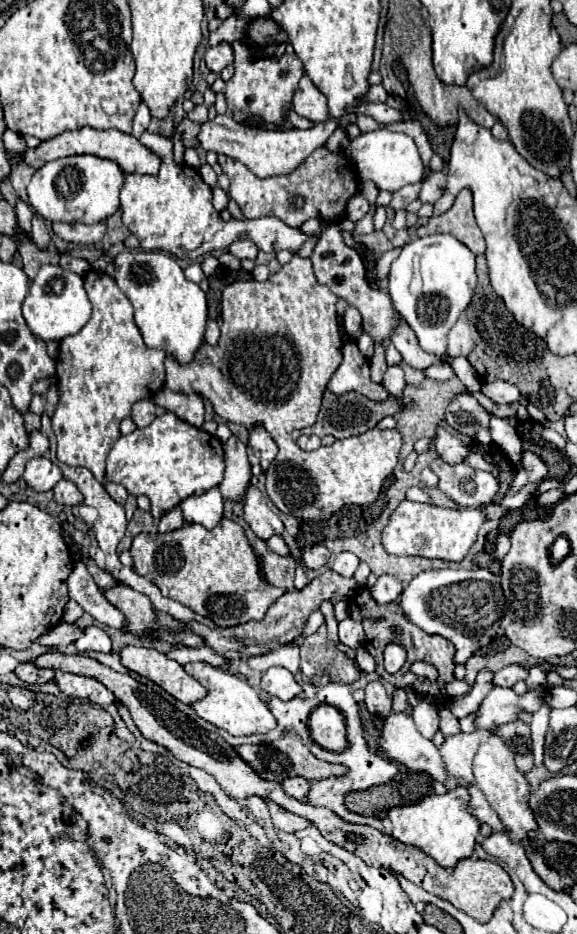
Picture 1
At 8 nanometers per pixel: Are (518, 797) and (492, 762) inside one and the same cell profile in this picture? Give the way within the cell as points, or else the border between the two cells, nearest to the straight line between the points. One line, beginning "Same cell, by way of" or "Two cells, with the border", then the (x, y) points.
Same cell, by way of (517, 797)

